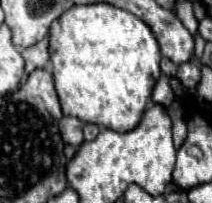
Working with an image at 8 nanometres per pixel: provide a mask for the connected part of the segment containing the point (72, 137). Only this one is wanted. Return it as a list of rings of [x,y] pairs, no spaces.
[[[63,117],[59,121],[59,131],[65,143],[79,147],[83,143],[83,121],[79,121],[77,117]]]

